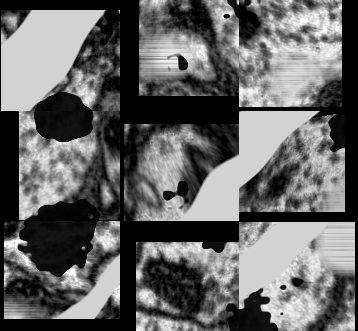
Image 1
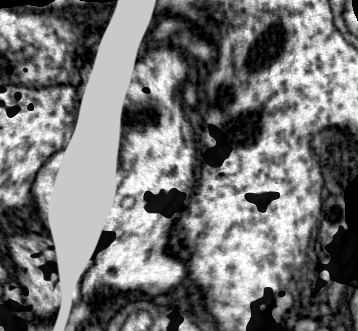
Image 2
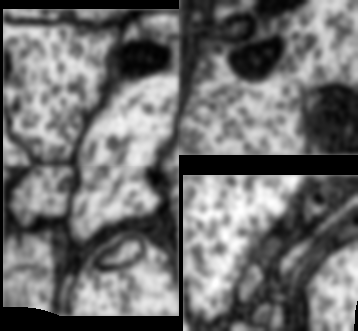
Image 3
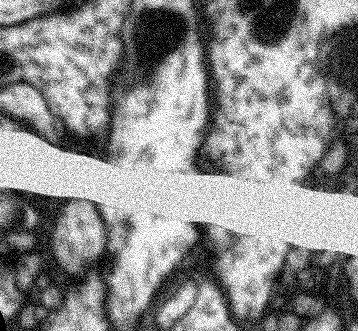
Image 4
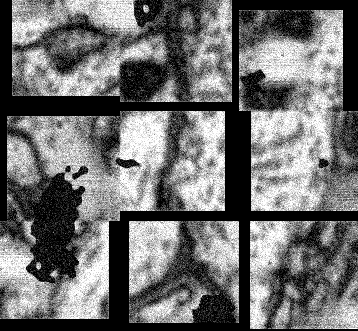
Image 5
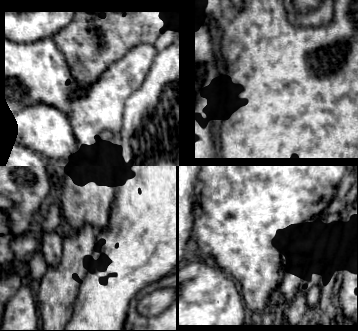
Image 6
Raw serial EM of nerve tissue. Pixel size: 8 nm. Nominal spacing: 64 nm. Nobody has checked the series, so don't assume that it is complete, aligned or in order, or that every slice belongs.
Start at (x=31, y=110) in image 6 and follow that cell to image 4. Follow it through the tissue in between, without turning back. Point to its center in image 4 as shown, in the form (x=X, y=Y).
(x=20, y=99)

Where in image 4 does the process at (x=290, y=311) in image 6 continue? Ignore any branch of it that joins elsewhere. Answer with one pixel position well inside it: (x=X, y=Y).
(x=304, y=301)

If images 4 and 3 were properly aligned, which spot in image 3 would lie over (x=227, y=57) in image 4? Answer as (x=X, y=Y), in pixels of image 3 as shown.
(x=203, y=76)

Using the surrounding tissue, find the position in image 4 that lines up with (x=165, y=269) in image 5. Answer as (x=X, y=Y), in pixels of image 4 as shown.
(x=170, y=269)

